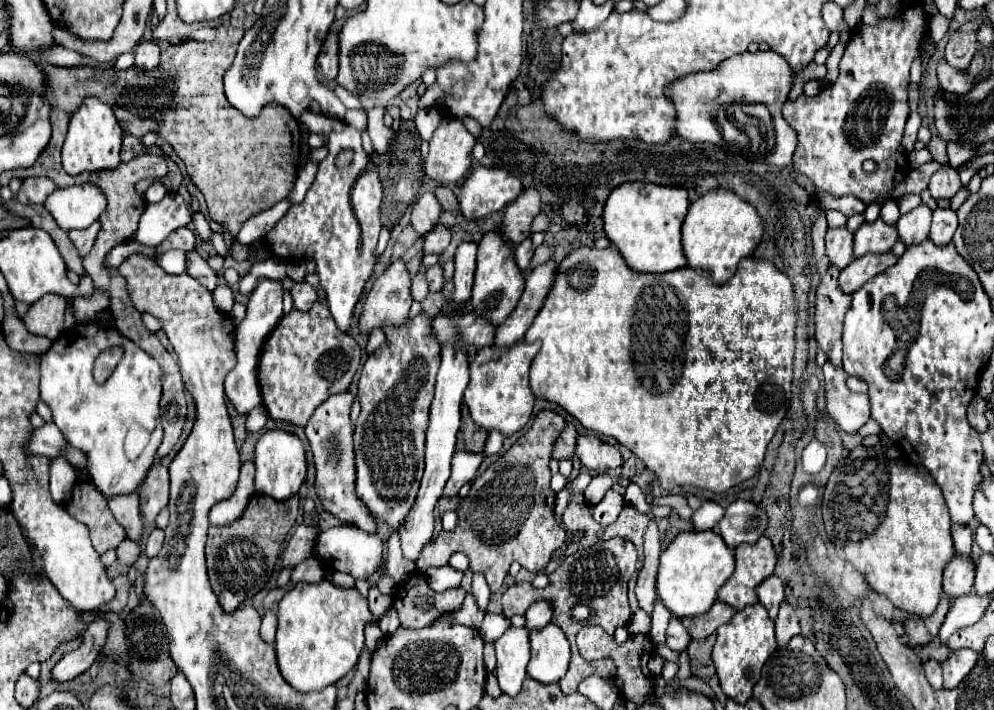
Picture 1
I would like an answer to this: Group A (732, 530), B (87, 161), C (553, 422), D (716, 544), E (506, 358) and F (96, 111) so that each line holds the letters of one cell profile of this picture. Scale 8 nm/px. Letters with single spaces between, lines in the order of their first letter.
A
B F
C
D
E

